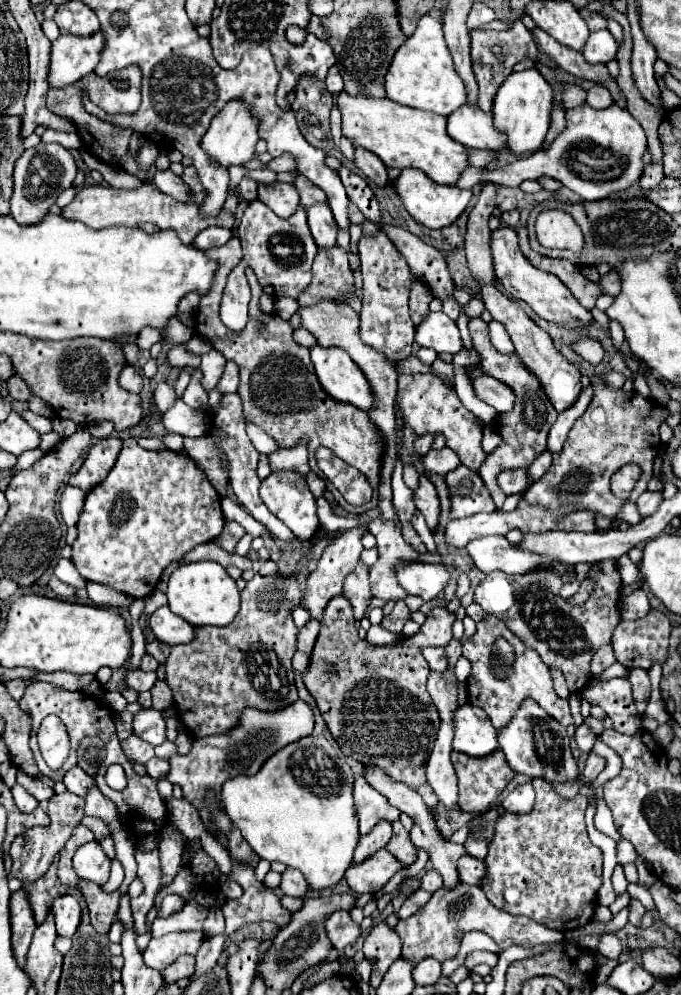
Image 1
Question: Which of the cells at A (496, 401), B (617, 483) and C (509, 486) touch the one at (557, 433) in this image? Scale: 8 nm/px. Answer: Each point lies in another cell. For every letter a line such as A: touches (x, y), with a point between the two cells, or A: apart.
A: apart
B: apart
C: apart

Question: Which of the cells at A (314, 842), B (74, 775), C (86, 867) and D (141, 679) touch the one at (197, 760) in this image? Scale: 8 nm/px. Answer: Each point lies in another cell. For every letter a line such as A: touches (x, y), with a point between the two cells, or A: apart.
A: touches (262, 764)
B: apart
C: apart
D: apart

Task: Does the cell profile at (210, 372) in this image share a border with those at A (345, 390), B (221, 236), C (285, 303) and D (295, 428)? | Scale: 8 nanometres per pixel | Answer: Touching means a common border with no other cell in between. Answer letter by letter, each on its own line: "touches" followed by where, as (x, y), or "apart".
A: apart
B: apart
C: apart
D: touches (220, 353)

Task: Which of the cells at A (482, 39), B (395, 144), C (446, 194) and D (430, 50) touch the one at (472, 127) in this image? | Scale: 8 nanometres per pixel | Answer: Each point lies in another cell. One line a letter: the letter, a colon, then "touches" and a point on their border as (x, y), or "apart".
A: touches (482, 110)
B: touches (451, 137)
C: apart
D: touches (455, 109)

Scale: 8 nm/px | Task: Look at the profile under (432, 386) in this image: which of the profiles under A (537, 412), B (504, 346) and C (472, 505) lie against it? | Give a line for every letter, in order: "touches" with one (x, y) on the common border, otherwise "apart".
A: touches (482, 463)
B: apart
C: touches (468, 467)

